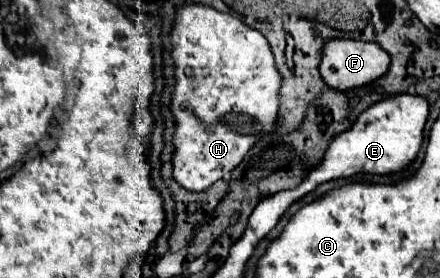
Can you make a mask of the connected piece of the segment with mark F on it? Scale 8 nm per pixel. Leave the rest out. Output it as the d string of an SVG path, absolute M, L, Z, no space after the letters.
M332 39L324 45L320 75L328 87L336 91L348 91L380 79L388 71L388 65L390 65L390 57L378 43L364 43L354 39Z

